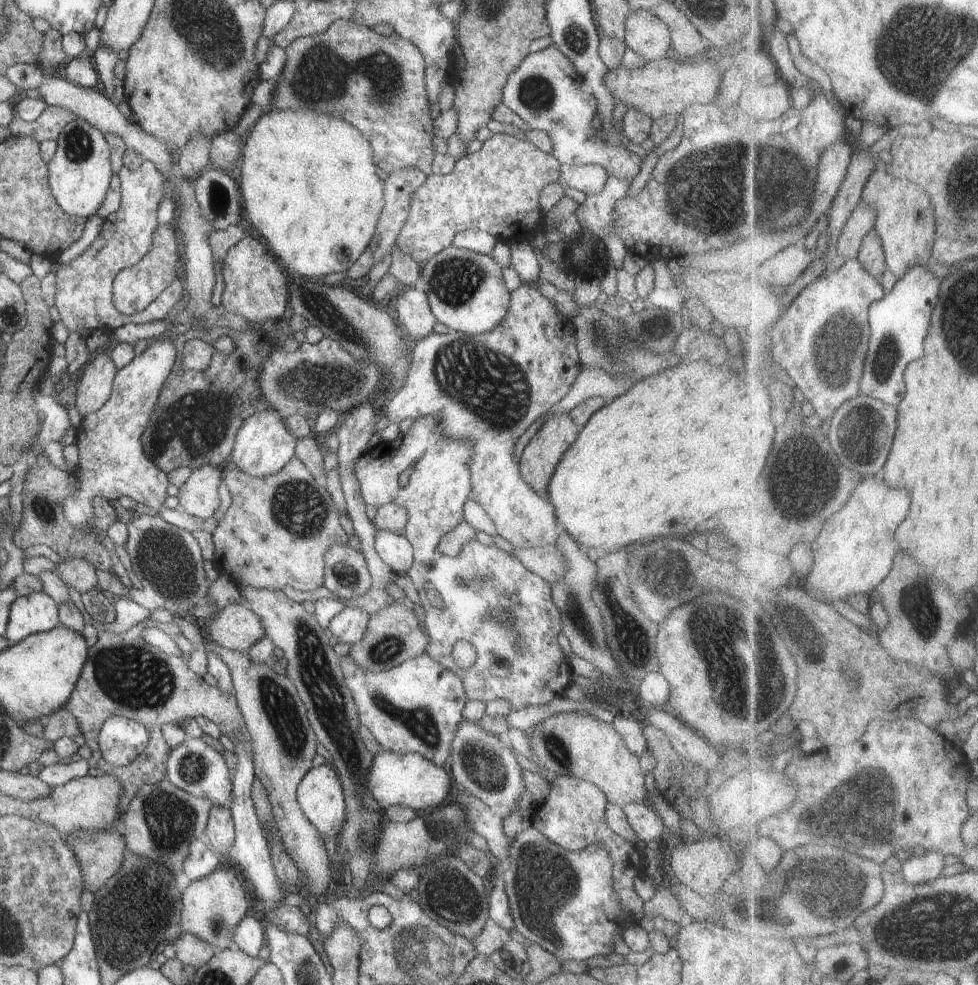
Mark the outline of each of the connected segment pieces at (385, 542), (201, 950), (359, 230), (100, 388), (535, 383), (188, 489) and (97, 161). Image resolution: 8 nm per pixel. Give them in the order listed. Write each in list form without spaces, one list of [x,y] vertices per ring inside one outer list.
[[[377,529],[375,549],[380,558],[391,566],[396,574],[406,574],[413,563],[413,546],[404,533]]]
[[[180,932],[172,942],[176,951],[176,959],[183,965],[190,964],[195,969],[206,964],[218,949],[201,938]]]
[[[270,109],[259,116],[255,125],[250,128],[245,136],[244,149],[241,160],[236,170],[239,190],[242,194],[242,204],[245,213],[245,223],[249,230],[260,238],[267,249],[272,253],[284,268],[288,278],[293,276],[318,279],[332,272],[347,272],[356,262],[356,259],[370,244],[375,228],[385,205],[385,192],[383,180],[376,173],[377,164],[373,159],[373,150],[366,137],[348,122],[341,118],[313,110]]]
[[[96,352],[85,364],[84,372],[76,379],[75,407],[84,417],[100,410],[113,391],[117,368],[106,352]]]
[[[522,283],[511,292],[510,306],[503,321],[487,333],[467,335],[452,330],[446,334],[430,333],[412,344],[410,368],[402,387],[380,416],[387,416],[390,424],[405,418],[413,422],[432,412],[442,416],[443,437],[466,438],[473,444],[470,499],[475,500],[494,522],[497,534],[514,548],[554,546],[564,532],[555,515],[555,508],[523,480],[515,459],[515,444],[522,433],[547,413],[564,395],[581,373],[581,360],[571,319],[540,293],[536,285]]]
[[[204,465],[193,469],[186,482],[179,486],[177,498],[179,507],[204,520],[214,515],[220,506],[218,485],[224,477],[221,466]]]
[[[84,119],[73,120],[64,126],[57,139],[57,151],[47,163],[51,193],[66,213],[88,220],[104,202],[114,174],[110,162],[111,150],[105,136]]]

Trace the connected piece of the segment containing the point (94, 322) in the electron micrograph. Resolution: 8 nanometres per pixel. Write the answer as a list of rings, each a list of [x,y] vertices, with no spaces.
[[[146,161],[136,170],[122,168],[118,172],[121,180],[121,205],[116,212],[106,217],[106,224],[114,226],[113,232],[106,233],[103,248],[94,242],[83,255],[73,259],[69,264],[62,264],[56,270],[57,289],[55,307],[58,309],[61,321],[69,332],[77,332],[85,339],[90,332],[103,330],[110,333],[119,326],[128,324],[144,324],[154,320],[166,319],[170,310],[180,302],[184,294],[184,286],[180,280],[168,286],[142,312],[125,315],[118,312],[113,303],[113,282],[115,276],[126,267],[140,262],[147,252],[150,252],[154,229],[158,226],[157,212],[160,202],[166,197],[165,176]]]

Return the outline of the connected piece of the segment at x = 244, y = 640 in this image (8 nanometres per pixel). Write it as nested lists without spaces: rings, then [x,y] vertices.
[[[238,603],[221,608],[211,621],[201,624],[203,633],[208,641],[231,651],[247,652],[249,648],[258,642],[265,634],[264,627],[255,612],[244,603]]]

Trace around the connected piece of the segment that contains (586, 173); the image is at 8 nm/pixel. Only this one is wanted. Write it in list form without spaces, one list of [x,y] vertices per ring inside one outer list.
[[[560,164],[560,176],[557,183],[563,189],[576,188],[586,195],[597,195],[603,191],[609,177],[609,172],[598,165]]]

